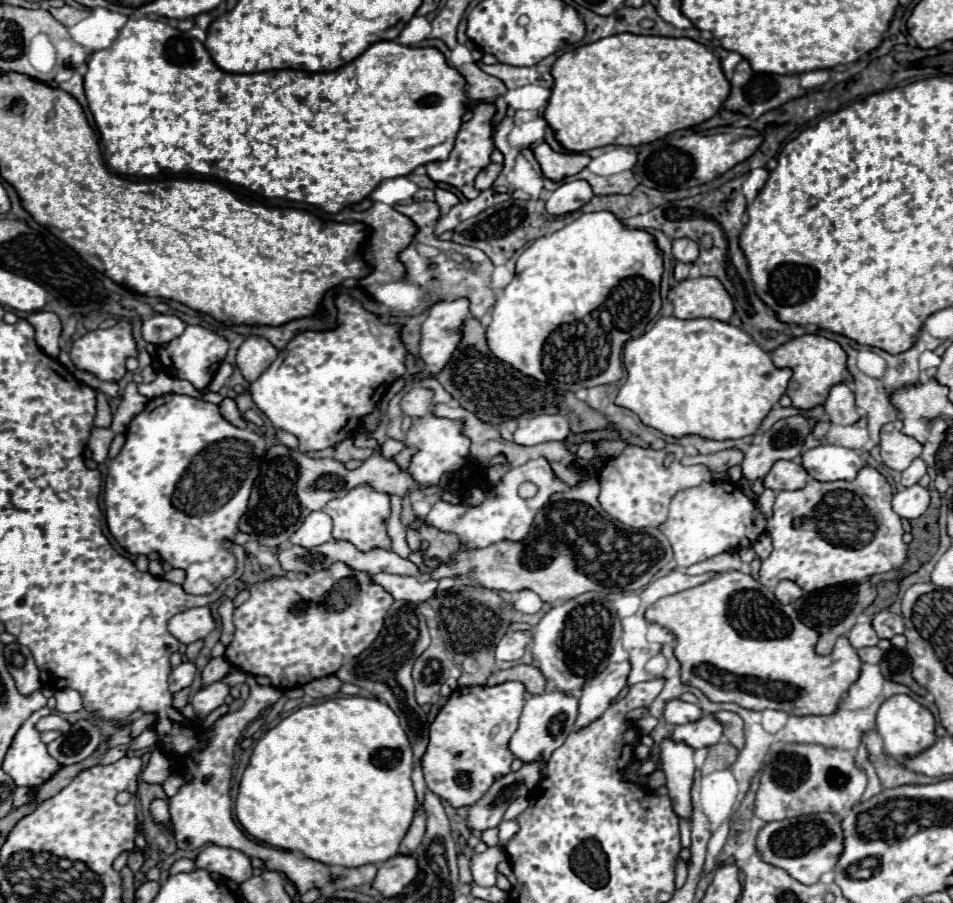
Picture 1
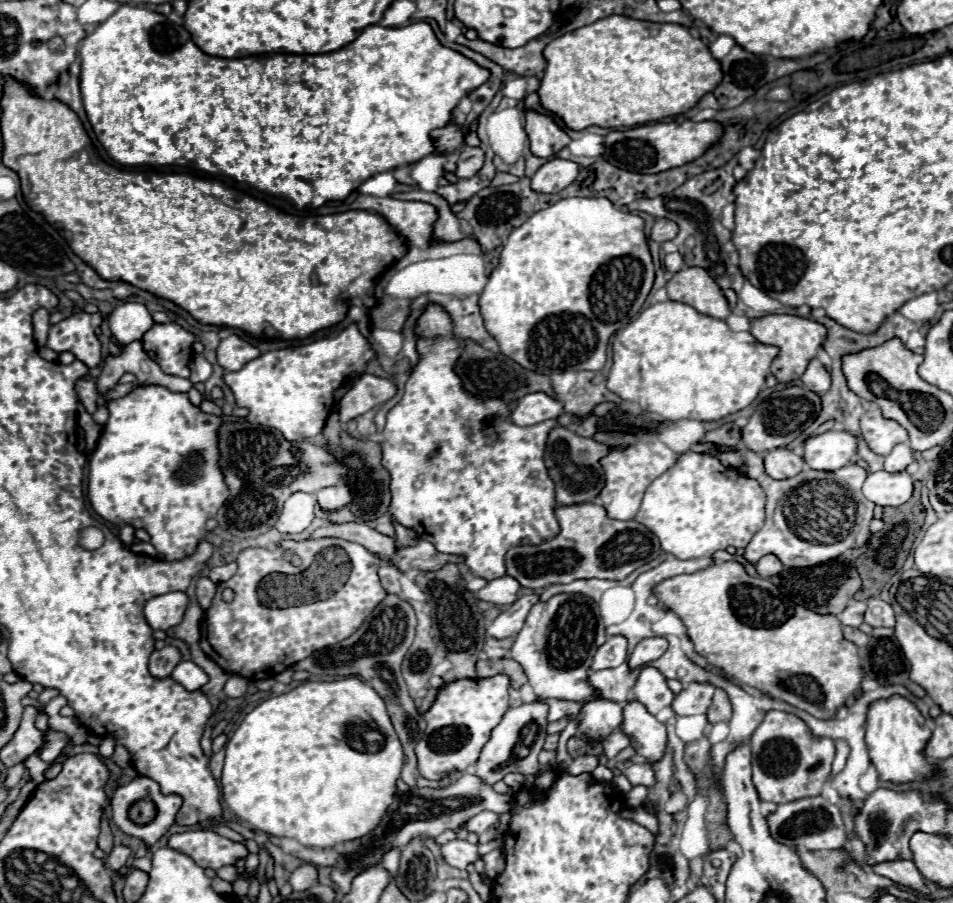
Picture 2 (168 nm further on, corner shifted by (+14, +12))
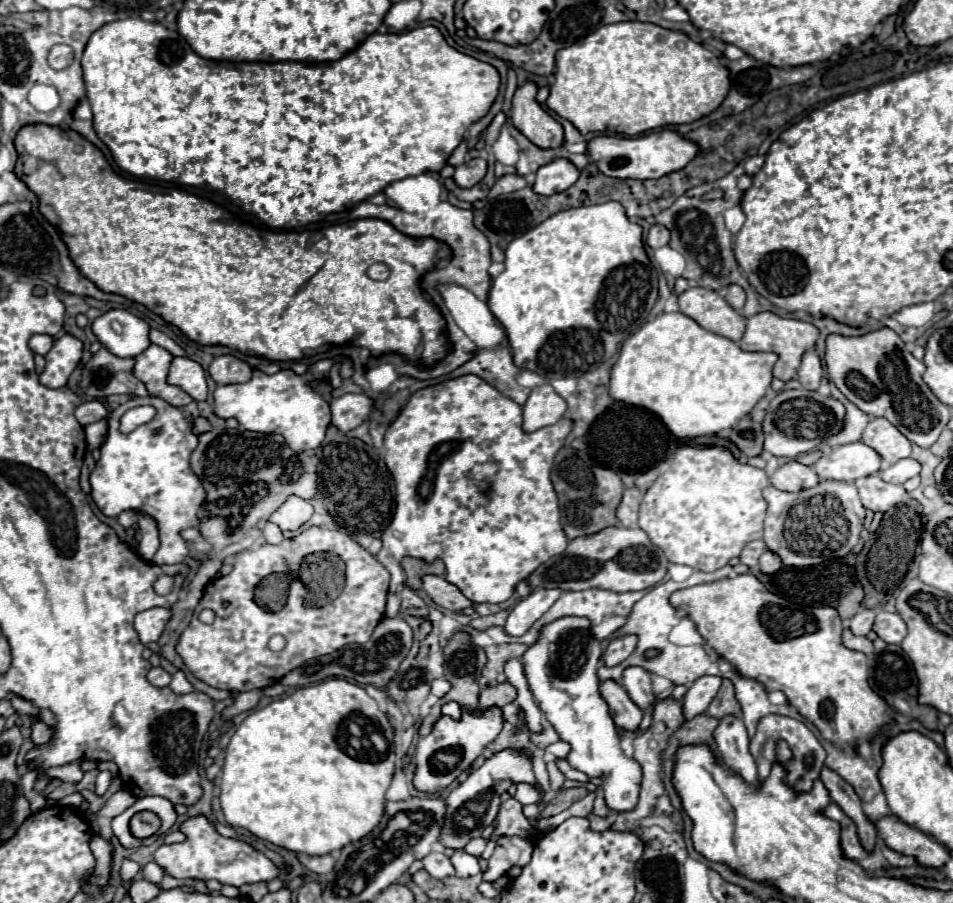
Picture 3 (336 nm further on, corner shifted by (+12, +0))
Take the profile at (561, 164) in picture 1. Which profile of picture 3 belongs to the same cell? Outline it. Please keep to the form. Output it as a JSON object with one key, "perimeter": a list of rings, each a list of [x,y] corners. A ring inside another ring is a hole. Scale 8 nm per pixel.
{"perimeter":[[[524,84],[516,90],[510,120],[538,148],[560,148],[564,144],[564,128],[536,102],[536,92],[534,84]]]}

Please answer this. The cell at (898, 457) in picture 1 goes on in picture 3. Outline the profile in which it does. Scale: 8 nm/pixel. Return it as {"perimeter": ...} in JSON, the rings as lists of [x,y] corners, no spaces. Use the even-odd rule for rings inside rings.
{"perimeter":[[[872,418],[862,432],[862,442],[874,448],[886,464],[908,458],[912,450],[912,444],[906,440],[906,436],[900,434],[900,430],[894,428],[886,418]]]}

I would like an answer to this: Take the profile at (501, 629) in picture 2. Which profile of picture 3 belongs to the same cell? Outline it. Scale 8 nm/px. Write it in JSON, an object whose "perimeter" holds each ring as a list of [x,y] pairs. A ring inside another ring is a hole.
{"perimeter":[[[536,588],[534,594],[522,598],[514,610],[510,612],[506,624],[504,624],[504,632],[508,636],[522,636],[526,634],[526,630],[558,600],[558,596],[562,594],[562,590],[544,590],[544,588]]]}

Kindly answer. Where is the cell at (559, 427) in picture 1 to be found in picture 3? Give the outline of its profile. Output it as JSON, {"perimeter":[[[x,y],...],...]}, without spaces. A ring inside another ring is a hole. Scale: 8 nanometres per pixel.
{"perimeter":[[[550,384],[534,388],[524,404],[524,432],[536,432],[544,426],[556,424],[566,412],[566,402],[554,392]]]}

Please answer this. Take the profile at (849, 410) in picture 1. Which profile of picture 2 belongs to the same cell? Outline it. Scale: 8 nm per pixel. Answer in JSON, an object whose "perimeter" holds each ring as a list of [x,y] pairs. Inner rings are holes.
{"perimeter":[[[818,358],[810,360],[810,364],[808,364],[808,368],[800,380],[804,382],[806,388],[814,390],[816,394],[824,394],[830,388],[830,374],[824,370],[824,366],[820,364]]]}

